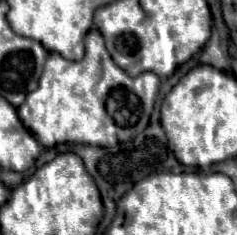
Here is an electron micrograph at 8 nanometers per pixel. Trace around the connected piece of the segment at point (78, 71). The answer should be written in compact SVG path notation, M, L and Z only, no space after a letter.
M89 30L85 36L85 56L79 62L65 60L57 52L51 52L47 58L47 66L39 80L35 92L29 92L25 102L17 108L17 114L25 128L35 136L35 140L43 146L55 146L63 142L77 142L77 144L91 144L91 146L107 146L107 112L105 112L105 98L113 88L127 88L139 96L143 102L143 110L147 116L153 112L155 96L159 90L159 76L153 72L143 72L135 78L127 76L107 52L103 36L99 30Z

